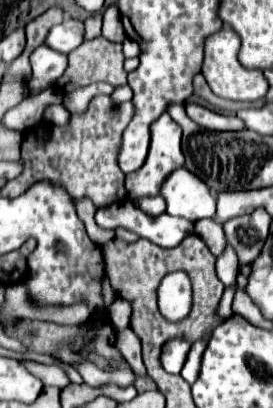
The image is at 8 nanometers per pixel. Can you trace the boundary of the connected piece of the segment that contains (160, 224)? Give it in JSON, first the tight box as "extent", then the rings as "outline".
{"extent":[95,199,194,248],"outline":[[[126,199],[118,205],[114,204],[99,208],[95,213],[95,221],[100,228],[106,230],[116,230],[126,228],[140,238],[148,238],[152,244],[164,246],[164,248],[174,248],[178,246],[188,234],[194,232],[194,224],[188,222],[186,218],[176,218],[170,214],[160,214],[160,216],[150,216],[144,214],[134,202]]]}

